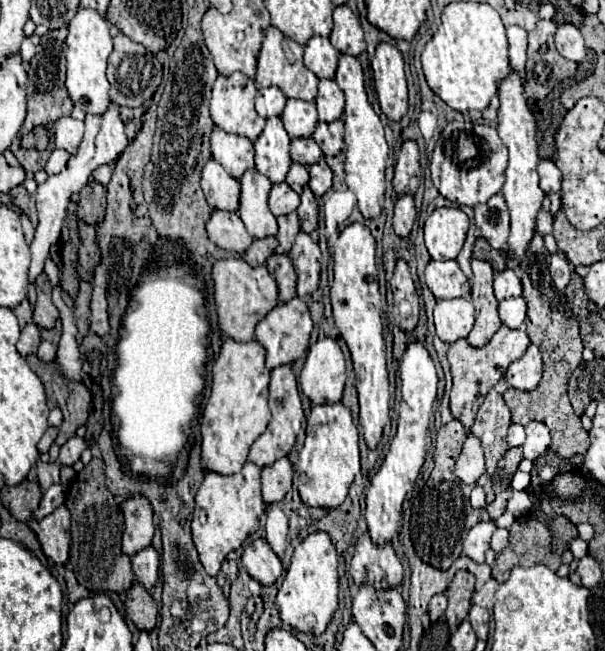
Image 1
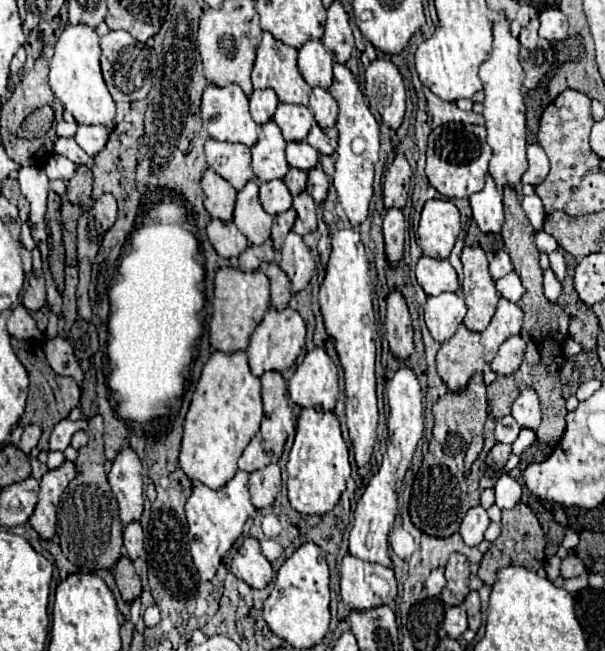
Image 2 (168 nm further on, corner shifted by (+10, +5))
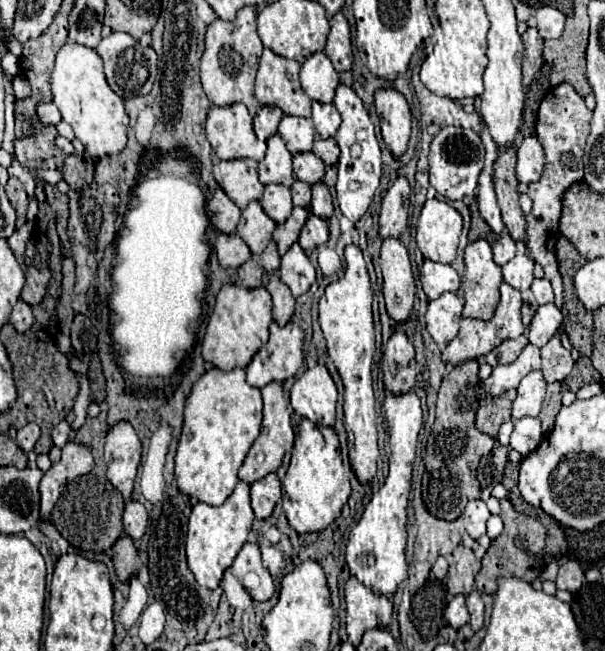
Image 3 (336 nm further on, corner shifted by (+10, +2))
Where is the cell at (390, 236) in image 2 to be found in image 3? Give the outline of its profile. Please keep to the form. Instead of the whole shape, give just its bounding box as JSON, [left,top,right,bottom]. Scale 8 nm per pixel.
[381,239,415,323]

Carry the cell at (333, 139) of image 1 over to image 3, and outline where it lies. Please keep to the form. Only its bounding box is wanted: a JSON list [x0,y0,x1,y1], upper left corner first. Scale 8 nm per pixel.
[313,137,339,165]

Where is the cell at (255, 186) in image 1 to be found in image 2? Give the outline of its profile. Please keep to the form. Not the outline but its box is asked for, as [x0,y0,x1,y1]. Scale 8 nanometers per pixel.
[233,180,273,244]

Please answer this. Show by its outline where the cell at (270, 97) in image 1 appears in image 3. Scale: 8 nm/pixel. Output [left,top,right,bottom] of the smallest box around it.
[253,105,283,141]

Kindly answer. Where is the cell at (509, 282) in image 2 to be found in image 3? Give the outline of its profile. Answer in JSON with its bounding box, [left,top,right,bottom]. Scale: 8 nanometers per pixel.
[503,251,535,291]

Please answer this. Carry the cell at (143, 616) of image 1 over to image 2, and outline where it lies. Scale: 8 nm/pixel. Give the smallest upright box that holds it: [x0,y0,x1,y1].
[113,558,141,604]

